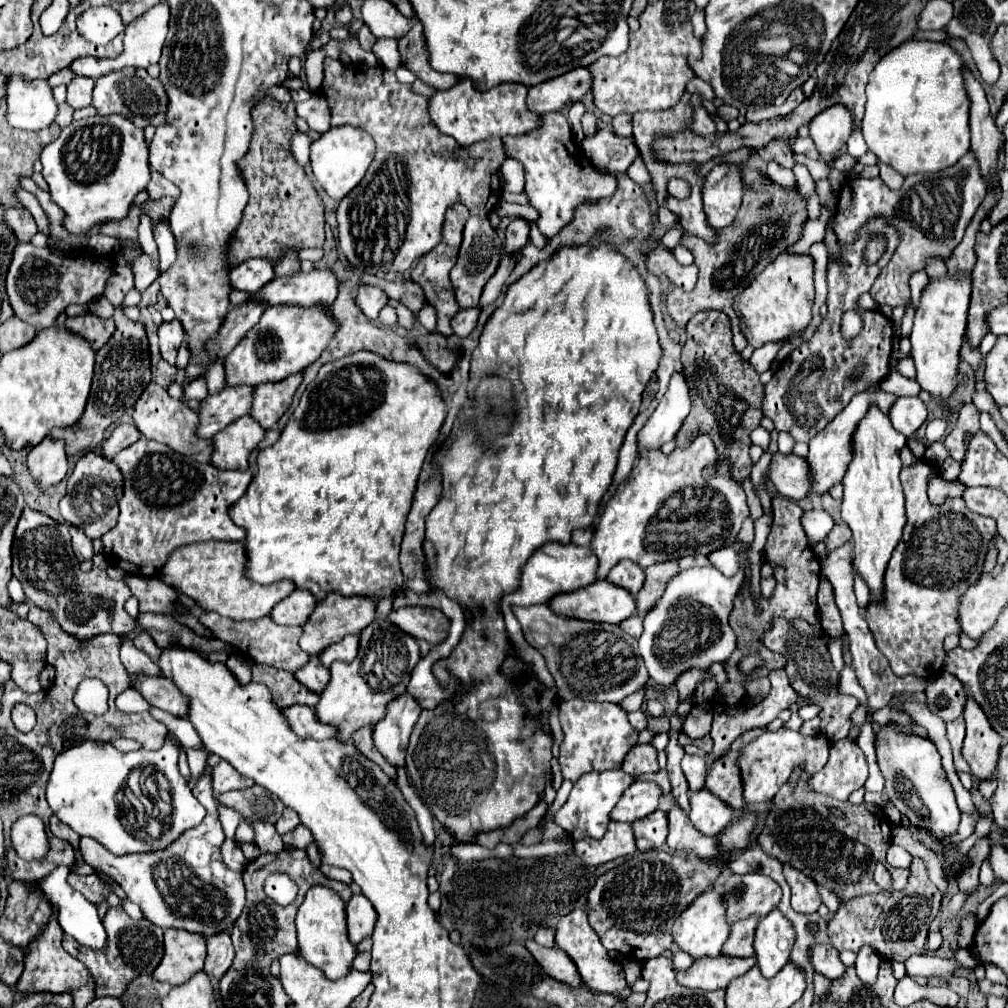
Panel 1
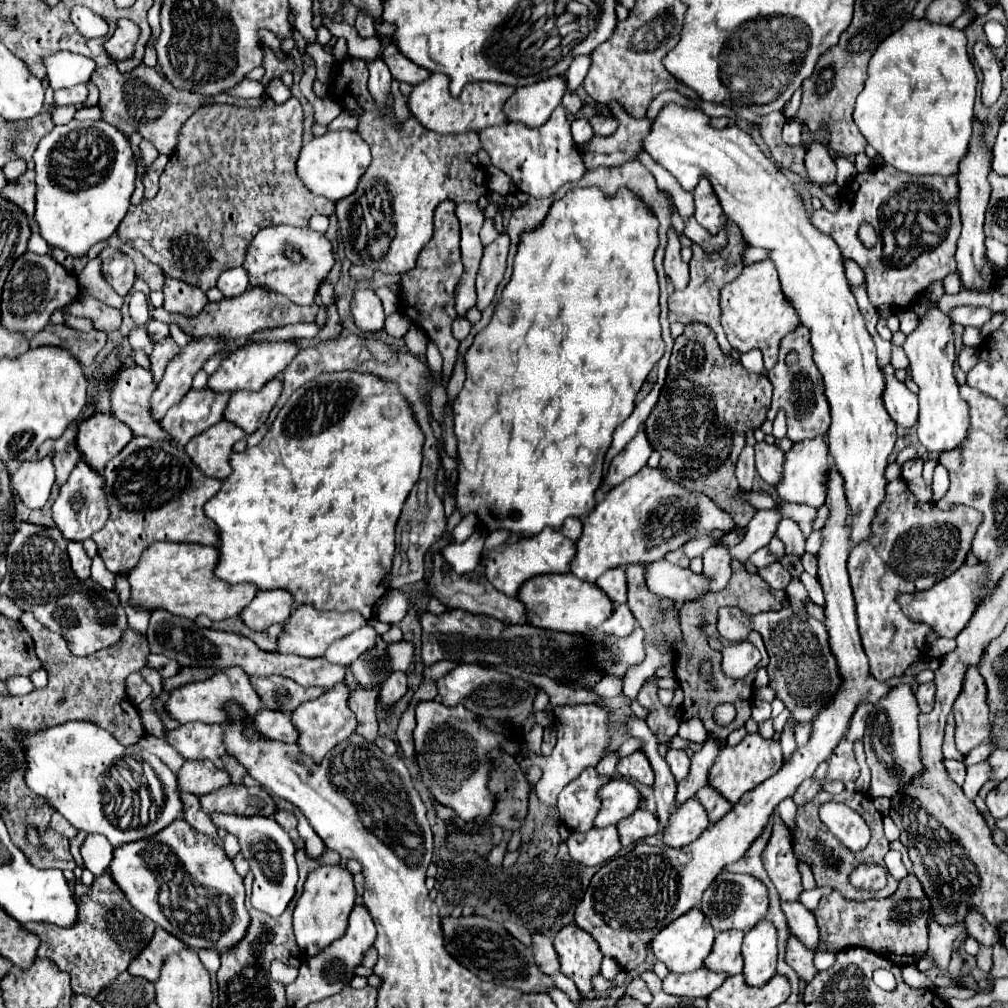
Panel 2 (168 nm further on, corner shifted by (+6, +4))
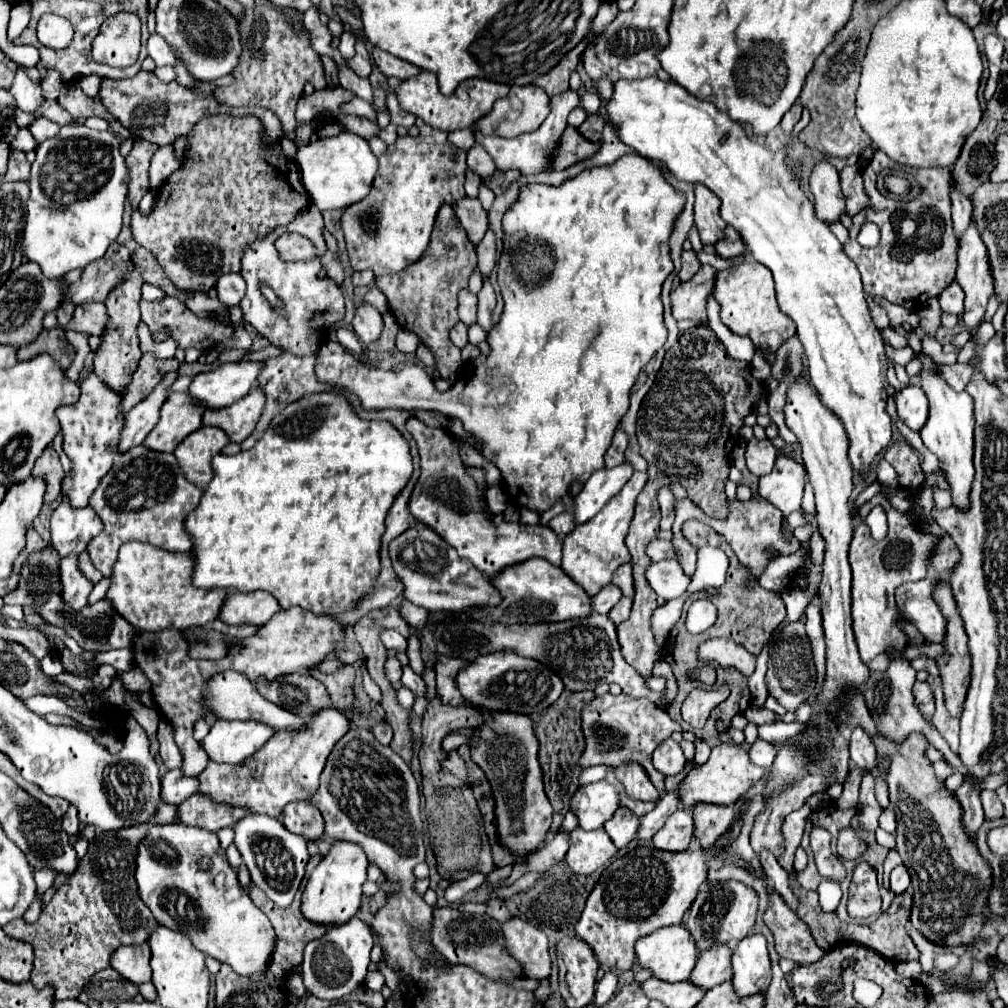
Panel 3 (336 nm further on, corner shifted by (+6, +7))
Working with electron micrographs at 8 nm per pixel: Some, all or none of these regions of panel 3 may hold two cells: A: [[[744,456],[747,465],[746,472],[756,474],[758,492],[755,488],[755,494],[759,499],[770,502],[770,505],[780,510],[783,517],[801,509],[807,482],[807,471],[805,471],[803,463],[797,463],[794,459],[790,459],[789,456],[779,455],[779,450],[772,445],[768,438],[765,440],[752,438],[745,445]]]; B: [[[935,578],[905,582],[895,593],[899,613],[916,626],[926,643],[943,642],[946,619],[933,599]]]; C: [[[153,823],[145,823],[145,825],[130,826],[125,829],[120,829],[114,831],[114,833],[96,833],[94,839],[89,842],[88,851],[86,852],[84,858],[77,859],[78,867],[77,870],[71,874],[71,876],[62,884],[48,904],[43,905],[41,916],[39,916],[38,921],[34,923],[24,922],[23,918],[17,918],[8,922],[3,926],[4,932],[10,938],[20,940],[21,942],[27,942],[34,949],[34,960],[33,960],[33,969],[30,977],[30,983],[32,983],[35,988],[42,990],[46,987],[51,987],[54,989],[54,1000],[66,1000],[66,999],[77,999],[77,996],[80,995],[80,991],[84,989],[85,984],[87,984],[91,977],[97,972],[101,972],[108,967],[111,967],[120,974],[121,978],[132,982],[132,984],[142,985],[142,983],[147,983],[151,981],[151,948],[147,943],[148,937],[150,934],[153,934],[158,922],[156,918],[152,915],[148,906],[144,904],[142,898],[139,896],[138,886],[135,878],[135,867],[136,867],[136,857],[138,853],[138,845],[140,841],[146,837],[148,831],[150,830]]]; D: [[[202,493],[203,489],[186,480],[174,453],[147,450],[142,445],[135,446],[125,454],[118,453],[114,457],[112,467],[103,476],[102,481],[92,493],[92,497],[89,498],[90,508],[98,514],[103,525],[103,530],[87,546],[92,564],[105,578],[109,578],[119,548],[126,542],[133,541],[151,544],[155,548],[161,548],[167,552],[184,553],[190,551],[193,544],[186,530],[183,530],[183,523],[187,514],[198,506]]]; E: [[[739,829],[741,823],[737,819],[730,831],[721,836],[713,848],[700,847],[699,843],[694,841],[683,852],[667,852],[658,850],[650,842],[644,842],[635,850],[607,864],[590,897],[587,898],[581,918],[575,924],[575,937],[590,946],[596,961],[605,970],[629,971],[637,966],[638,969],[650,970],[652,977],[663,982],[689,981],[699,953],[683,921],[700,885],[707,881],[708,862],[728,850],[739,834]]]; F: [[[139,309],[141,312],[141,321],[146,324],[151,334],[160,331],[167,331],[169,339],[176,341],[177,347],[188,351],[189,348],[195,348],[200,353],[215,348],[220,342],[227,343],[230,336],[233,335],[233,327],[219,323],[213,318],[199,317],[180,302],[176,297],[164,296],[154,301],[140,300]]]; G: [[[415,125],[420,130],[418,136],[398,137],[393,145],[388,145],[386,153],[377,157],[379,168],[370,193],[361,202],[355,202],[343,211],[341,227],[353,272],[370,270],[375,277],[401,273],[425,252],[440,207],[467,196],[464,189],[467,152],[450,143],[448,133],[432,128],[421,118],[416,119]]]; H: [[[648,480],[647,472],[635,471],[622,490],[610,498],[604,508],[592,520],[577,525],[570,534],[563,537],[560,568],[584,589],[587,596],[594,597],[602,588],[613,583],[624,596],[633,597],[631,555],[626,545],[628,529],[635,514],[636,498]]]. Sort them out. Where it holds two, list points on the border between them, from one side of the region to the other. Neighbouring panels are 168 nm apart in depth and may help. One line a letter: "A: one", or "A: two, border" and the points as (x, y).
A: two, border (779, 455), (775, 459), (772, 469), (768, 473), (756, 478)
B: one
C: two, border (146, 943), (120, 945), (109, 957), (110, 966)
D: one
E: two, border (683, 923), (660, 927), (640, 937), (634, 944), (634, 962), (636, 965)
F: one
G: one
H: two, border (630, 562), (623, 562), (613, 572), (611, 582)

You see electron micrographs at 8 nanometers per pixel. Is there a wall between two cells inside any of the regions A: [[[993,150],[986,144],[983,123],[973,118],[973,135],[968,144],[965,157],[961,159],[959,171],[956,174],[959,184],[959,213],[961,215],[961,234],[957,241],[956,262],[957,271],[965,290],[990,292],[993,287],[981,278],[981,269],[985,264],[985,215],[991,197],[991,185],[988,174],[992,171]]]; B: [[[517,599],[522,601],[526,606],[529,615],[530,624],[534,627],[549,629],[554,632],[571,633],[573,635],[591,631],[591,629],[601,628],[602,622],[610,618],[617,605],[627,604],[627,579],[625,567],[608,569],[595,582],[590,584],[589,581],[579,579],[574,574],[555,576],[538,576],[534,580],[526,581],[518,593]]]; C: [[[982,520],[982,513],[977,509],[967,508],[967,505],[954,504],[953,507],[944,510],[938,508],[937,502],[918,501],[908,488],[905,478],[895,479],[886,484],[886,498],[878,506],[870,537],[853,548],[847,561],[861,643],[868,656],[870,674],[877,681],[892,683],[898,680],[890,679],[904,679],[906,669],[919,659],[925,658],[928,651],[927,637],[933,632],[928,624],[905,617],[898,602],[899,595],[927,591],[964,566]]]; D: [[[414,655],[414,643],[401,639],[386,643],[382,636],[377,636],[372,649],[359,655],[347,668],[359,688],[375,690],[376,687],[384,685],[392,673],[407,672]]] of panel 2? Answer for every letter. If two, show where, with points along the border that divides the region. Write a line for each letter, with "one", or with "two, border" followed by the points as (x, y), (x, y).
A: one
B: two, border (595, 583), (605, 594), (615, 605)
C: one
D: one

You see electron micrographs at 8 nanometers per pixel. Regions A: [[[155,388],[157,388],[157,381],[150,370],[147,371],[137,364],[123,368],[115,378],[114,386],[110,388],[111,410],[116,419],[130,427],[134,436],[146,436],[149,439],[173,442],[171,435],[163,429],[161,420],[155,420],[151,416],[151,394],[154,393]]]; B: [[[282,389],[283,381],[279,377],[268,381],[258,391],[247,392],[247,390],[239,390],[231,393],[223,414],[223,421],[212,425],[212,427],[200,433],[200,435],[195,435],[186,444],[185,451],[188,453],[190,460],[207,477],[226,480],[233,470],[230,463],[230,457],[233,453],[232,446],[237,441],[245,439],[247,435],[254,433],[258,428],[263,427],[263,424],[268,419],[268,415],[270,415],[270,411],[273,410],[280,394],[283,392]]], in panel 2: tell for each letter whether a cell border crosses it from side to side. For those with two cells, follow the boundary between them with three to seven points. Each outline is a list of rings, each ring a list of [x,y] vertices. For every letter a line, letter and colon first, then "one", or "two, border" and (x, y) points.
A: one
B: two, border (223, 420), (233, 422), (247, 434)

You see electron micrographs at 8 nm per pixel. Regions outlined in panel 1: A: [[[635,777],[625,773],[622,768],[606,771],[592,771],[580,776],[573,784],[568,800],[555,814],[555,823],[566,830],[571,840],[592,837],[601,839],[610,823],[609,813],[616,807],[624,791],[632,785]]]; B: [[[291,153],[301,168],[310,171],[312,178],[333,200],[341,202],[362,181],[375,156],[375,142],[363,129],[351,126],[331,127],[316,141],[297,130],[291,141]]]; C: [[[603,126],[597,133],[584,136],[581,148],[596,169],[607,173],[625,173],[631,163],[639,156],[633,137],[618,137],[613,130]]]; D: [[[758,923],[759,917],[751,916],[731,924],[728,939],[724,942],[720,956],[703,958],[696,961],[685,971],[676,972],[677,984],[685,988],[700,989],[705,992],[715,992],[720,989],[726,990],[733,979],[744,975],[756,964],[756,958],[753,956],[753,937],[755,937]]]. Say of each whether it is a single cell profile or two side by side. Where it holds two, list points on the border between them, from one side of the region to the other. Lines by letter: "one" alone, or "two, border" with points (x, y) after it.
A: one
B: two, border (312, 141), (307, 152), (310, 170)
C: one
D: two, border (720, 956), (736, 957), (752, 956)

